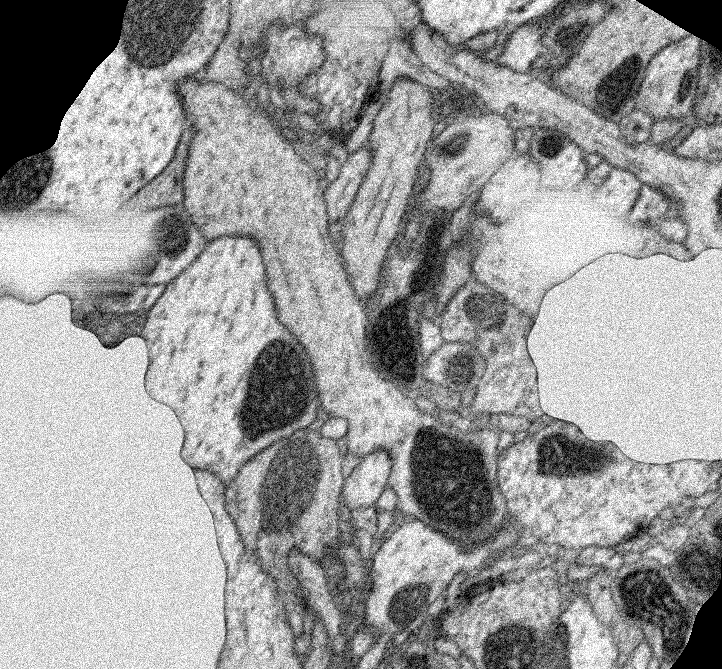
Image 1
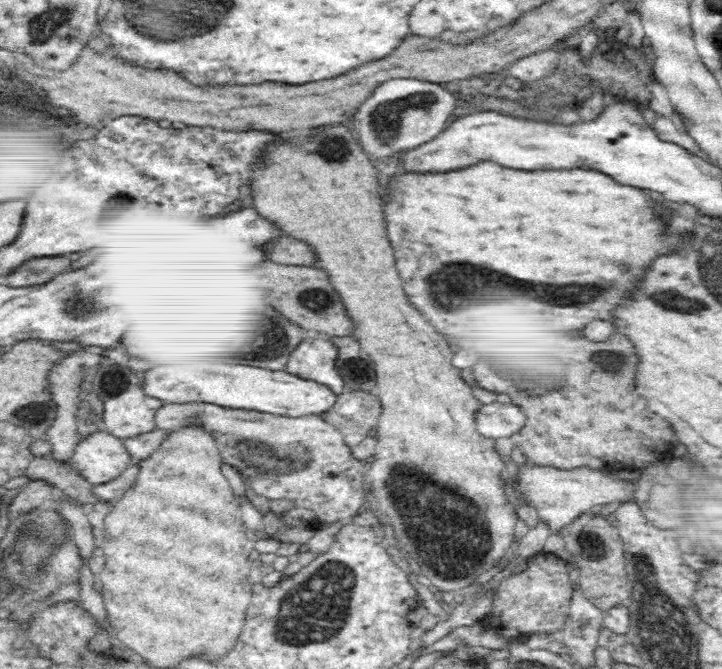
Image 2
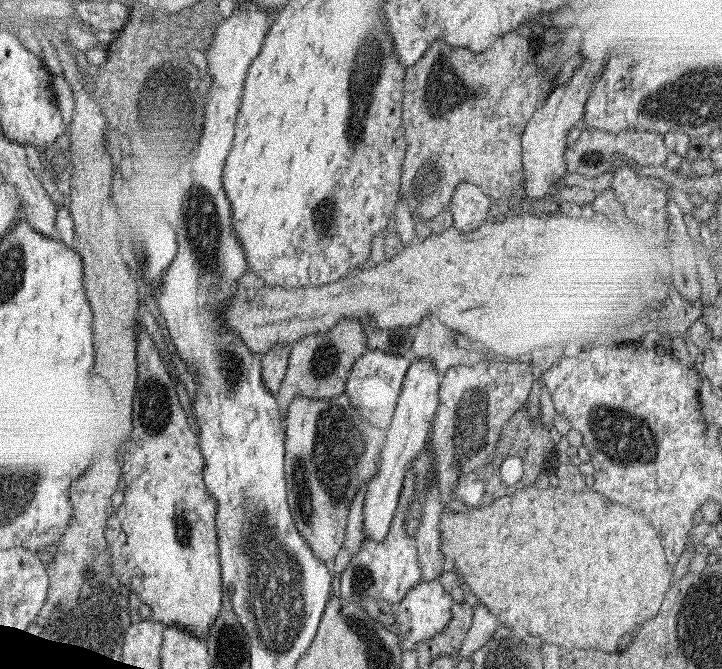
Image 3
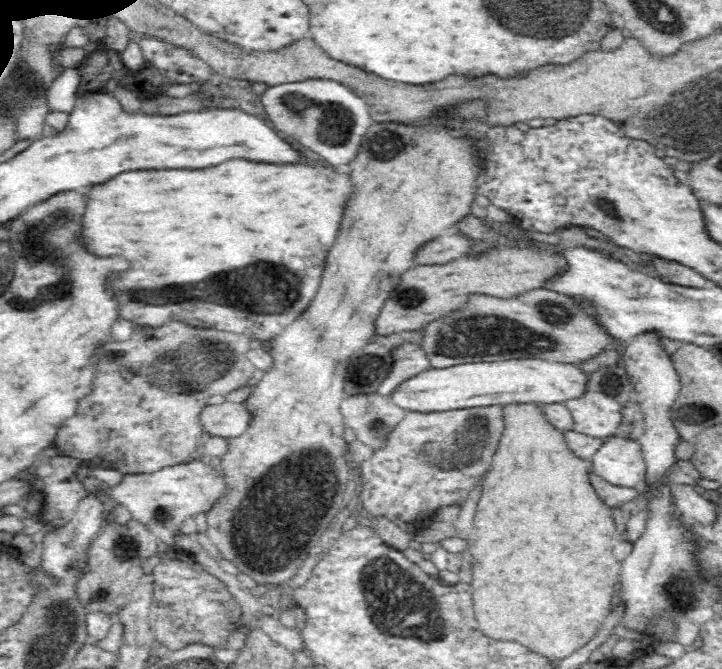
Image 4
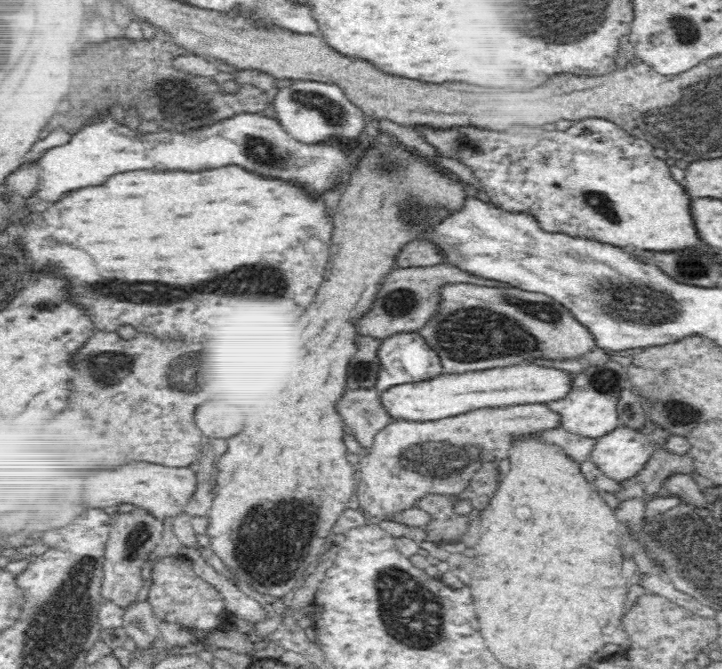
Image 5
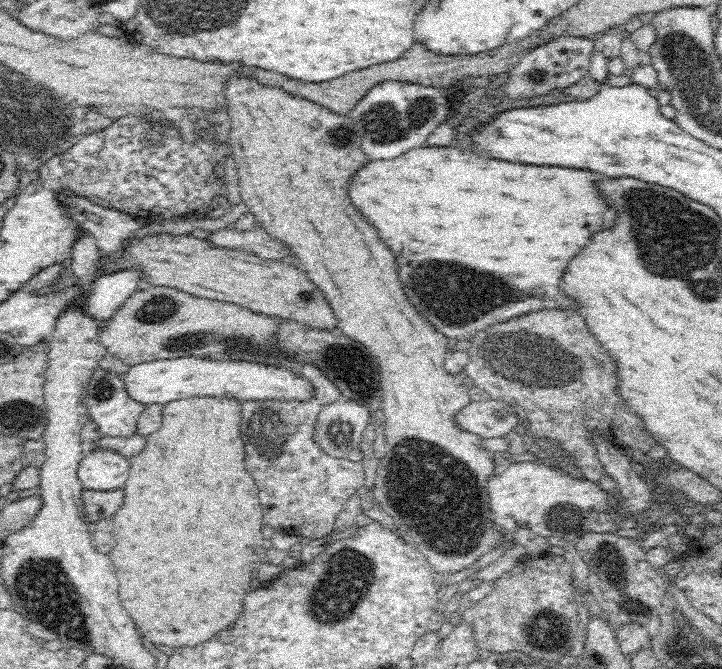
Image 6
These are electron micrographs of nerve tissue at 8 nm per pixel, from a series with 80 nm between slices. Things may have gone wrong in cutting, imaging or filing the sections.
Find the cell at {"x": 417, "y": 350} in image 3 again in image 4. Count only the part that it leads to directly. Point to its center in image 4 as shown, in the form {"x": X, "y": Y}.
{"x": 373, "y": 418}

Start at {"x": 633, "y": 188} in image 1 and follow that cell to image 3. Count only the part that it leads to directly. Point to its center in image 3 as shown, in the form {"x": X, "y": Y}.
{"x": 425, "y": 611}

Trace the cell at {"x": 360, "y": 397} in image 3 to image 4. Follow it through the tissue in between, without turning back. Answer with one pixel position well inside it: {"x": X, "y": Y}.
{"x": 409, "y": 361}

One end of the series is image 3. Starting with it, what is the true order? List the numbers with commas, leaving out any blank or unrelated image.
3, 5, 2, 4, 6, 1

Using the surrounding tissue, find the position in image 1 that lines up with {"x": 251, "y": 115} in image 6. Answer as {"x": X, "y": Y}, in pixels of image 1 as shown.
{"x": 235, "y": 124}

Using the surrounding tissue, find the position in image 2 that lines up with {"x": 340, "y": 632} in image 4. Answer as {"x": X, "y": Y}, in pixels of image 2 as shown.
{"x": 381, "y": 632}

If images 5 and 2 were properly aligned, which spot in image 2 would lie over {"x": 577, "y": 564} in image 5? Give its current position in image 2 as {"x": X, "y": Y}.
{"x": 144, "y": 564}

